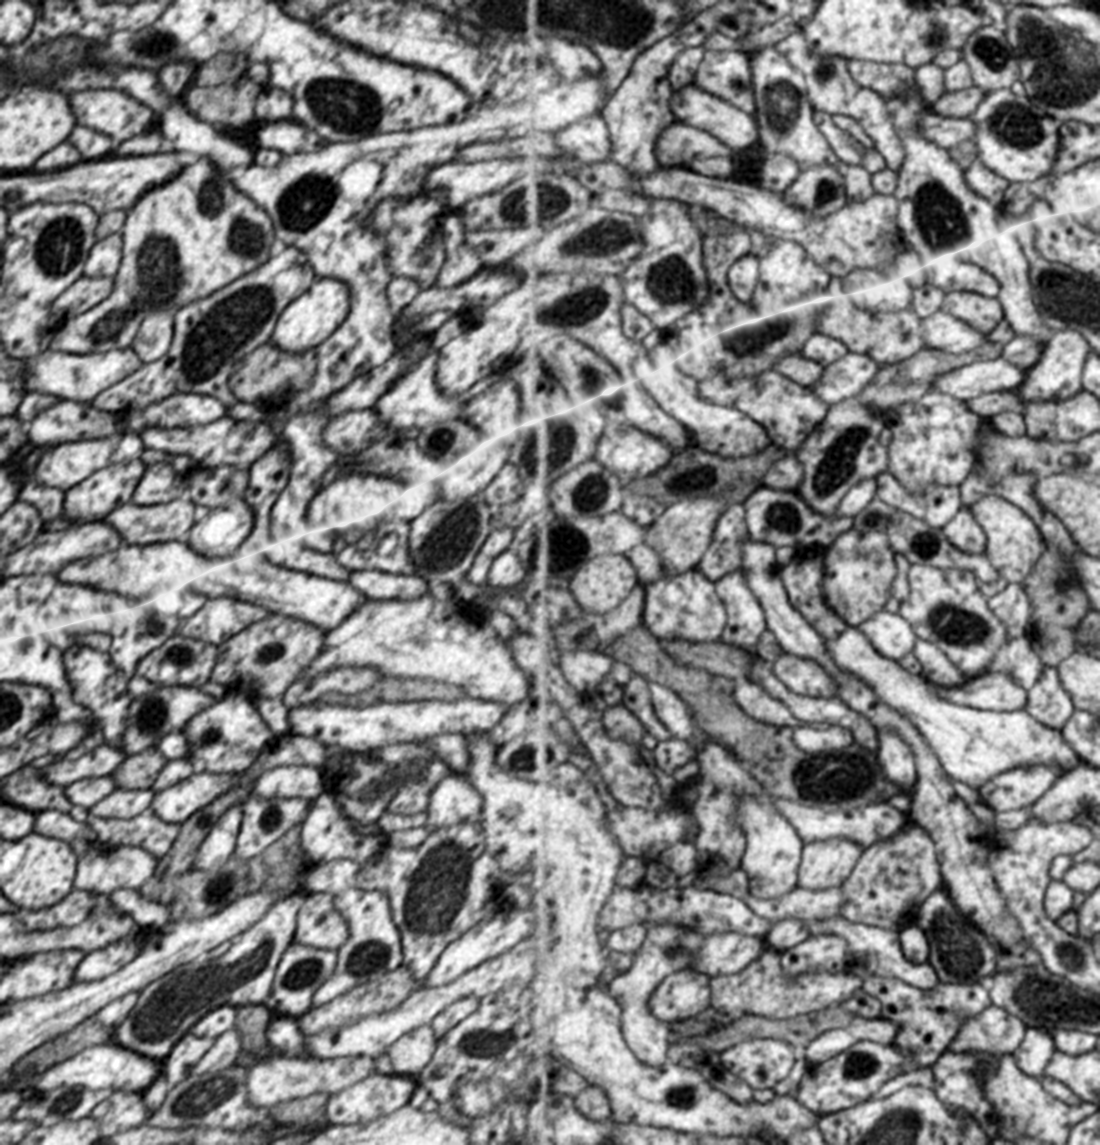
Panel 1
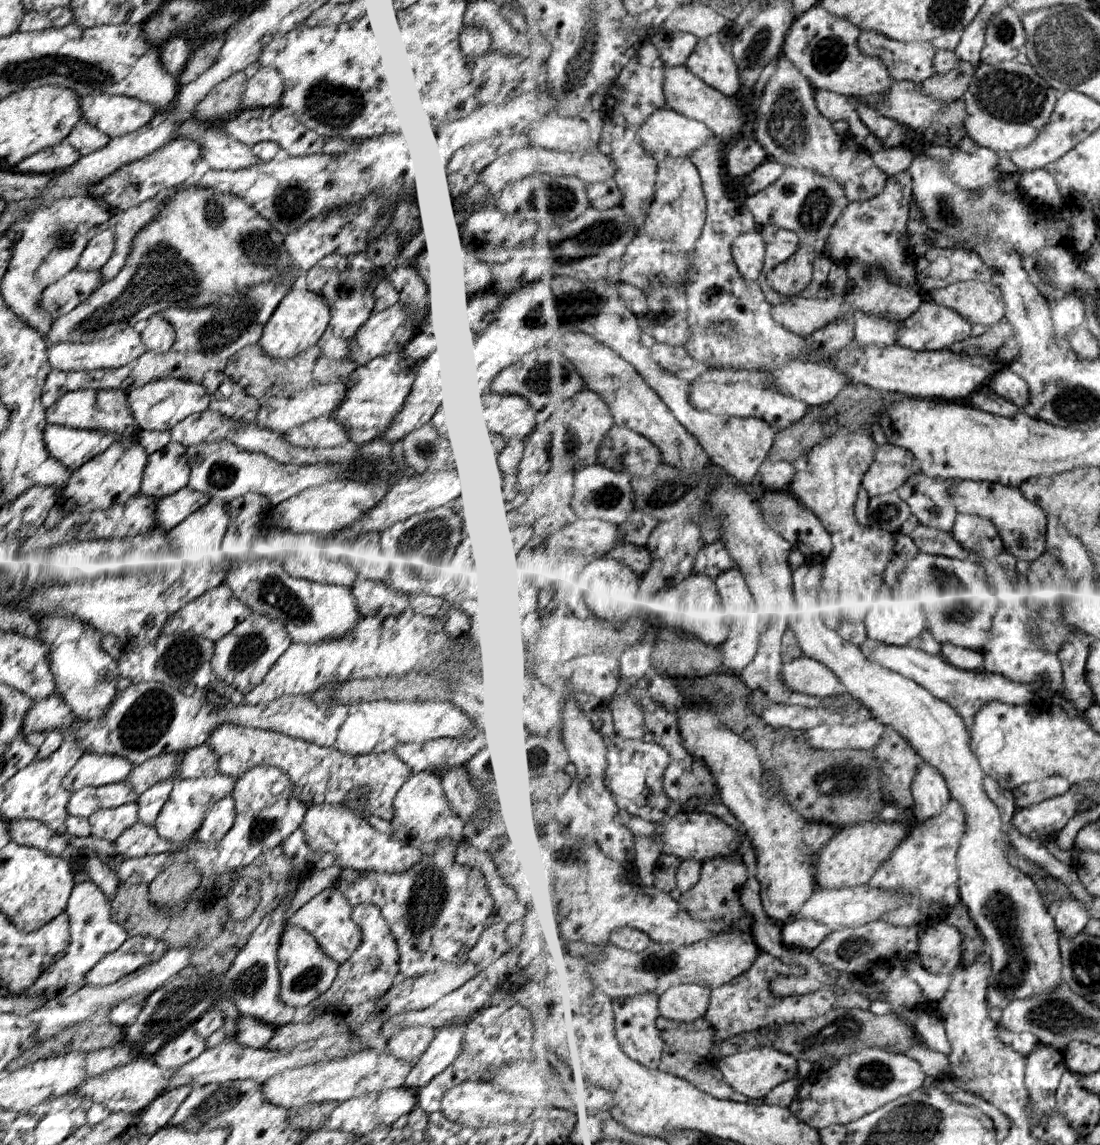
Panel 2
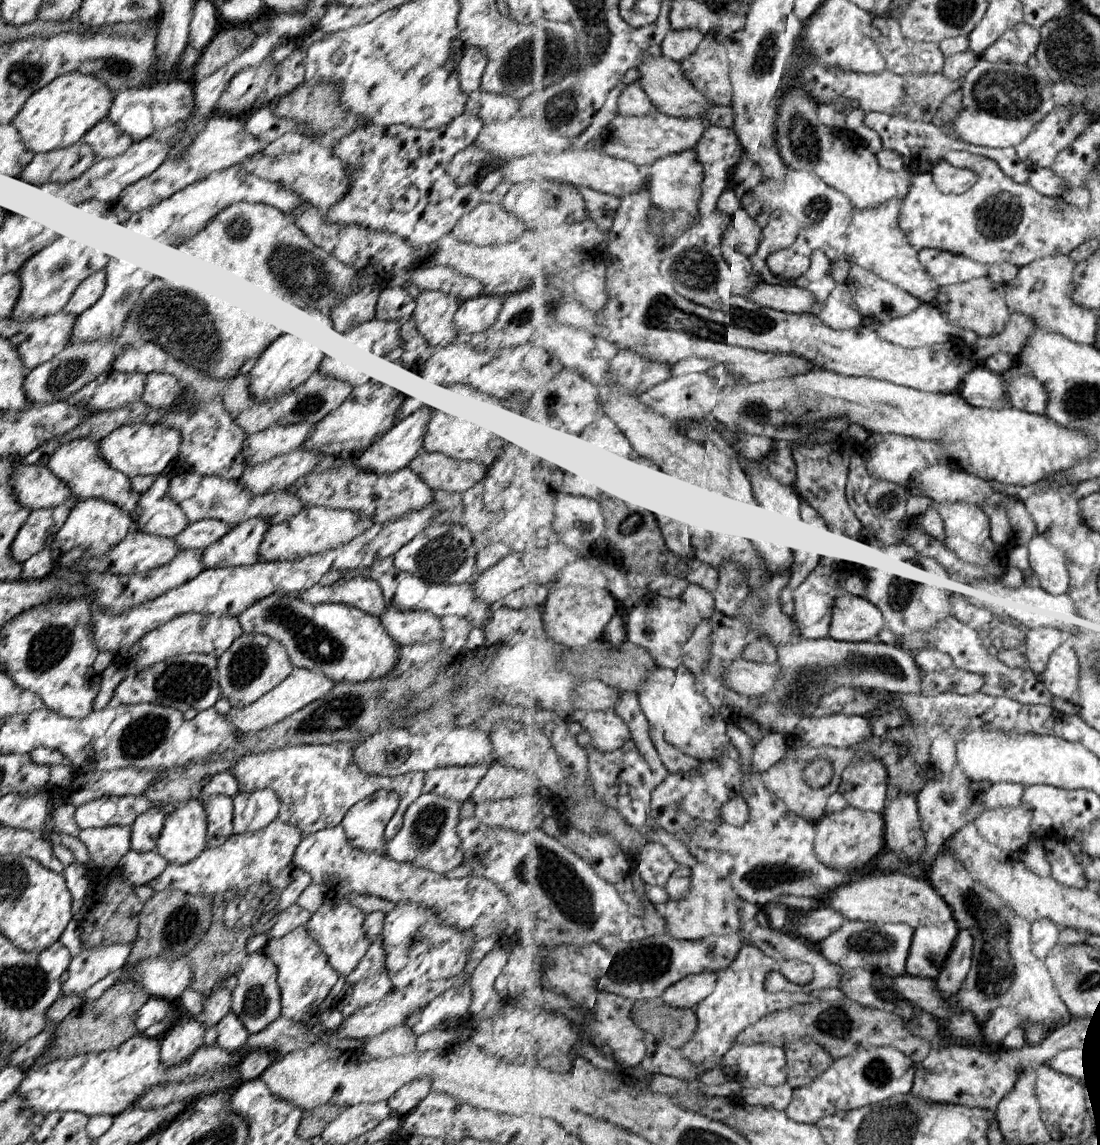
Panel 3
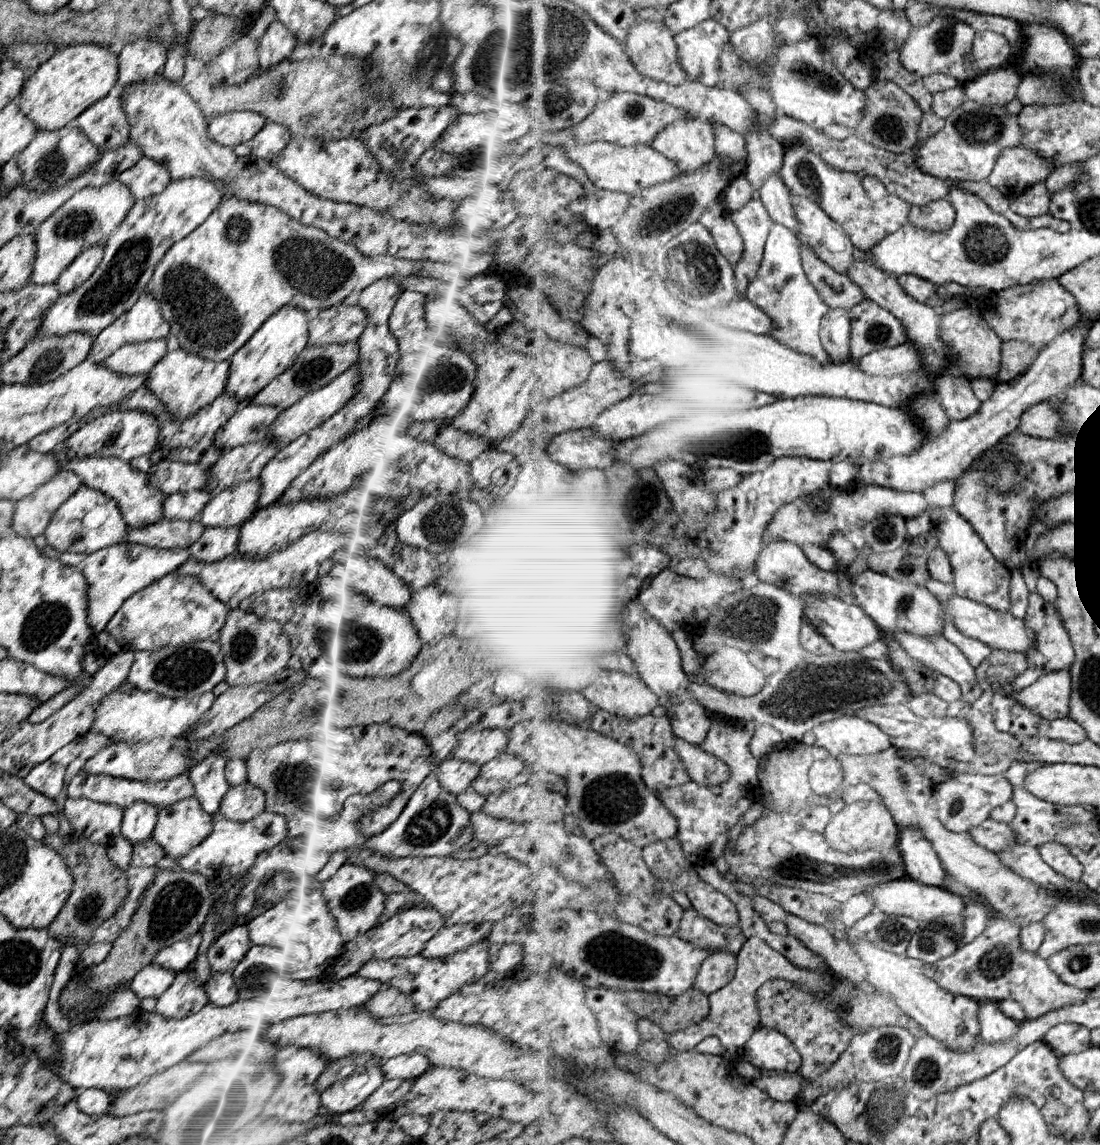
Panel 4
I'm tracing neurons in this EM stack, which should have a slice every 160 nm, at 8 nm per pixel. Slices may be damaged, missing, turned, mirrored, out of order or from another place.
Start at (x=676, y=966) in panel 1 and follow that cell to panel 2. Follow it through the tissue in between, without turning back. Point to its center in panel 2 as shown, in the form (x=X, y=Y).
(x=635, y=1019)

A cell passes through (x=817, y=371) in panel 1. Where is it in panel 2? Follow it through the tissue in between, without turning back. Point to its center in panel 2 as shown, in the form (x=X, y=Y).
(x=717, y=290)

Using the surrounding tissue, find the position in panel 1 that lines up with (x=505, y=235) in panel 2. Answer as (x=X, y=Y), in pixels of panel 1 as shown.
(x=493, y=239)

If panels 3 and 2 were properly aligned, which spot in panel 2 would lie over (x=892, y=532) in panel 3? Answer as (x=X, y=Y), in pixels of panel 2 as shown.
(x=902, y=540)

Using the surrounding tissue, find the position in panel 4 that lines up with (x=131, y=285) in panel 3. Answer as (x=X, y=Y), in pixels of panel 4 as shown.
(x=135, y=249)

